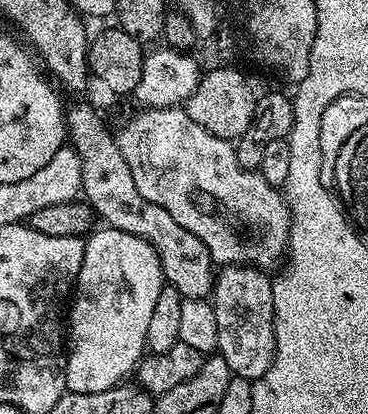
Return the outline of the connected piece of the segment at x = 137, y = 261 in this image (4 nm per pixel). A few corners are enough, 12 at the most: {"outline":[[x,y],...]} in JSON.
{"outline":[[98,227],[68,309],[66,388],[99,393],[147,352],[157,251]]}

